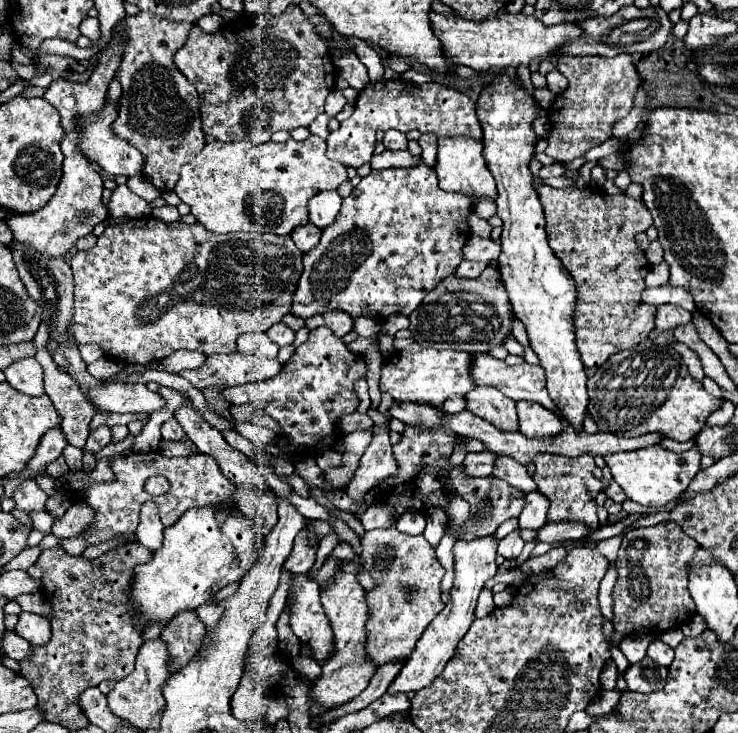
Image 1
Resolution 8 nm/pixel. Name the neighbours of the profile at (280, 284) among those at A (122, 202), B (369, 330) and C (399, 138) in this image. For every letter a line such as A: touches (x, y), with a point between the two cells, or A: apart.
A: touches (131, 218)
B: apart
C: apart

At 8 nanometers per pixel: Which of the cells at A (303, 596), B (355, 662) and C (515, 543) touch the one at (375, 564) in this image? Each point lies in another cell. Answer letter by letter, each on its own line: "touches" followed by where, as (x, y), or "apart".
A: apart
B: touches (367, 633)
C: apart

